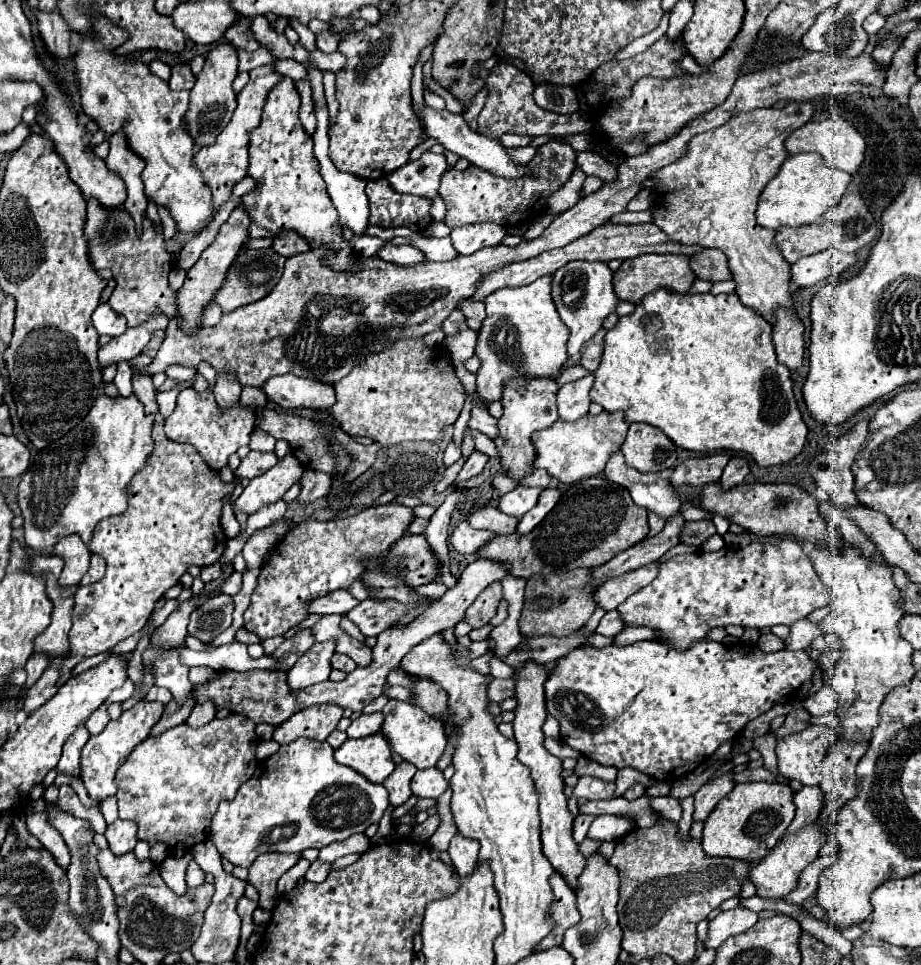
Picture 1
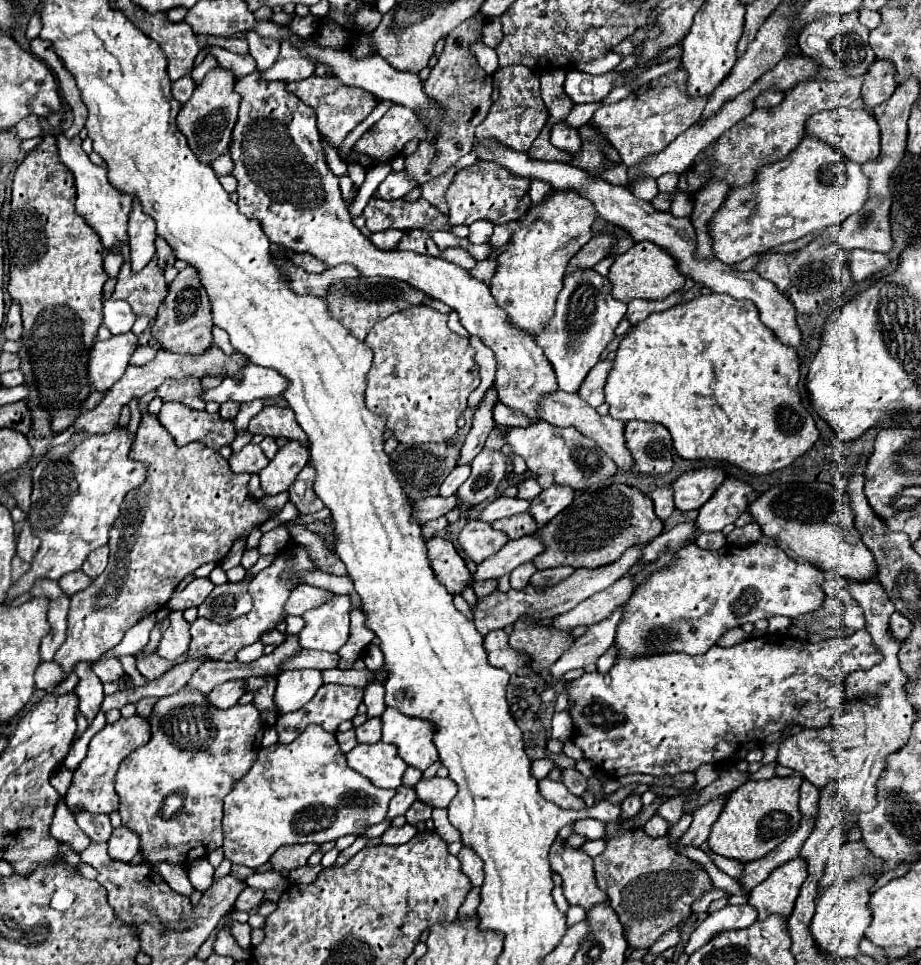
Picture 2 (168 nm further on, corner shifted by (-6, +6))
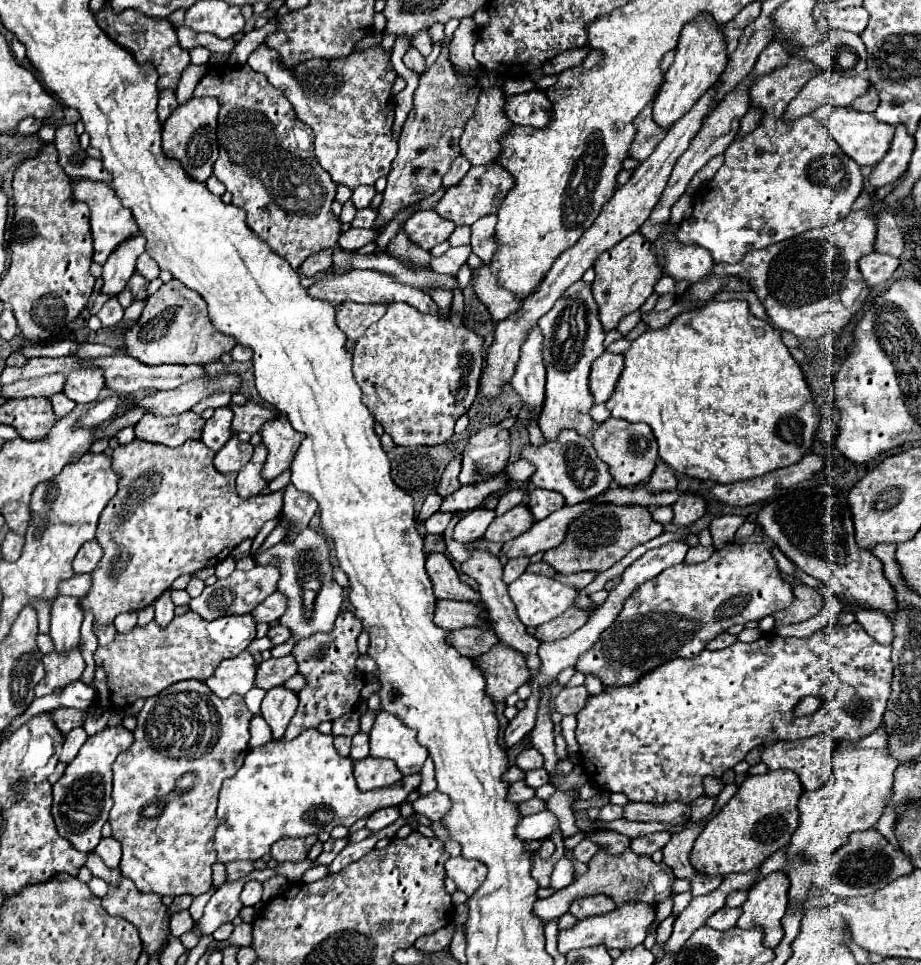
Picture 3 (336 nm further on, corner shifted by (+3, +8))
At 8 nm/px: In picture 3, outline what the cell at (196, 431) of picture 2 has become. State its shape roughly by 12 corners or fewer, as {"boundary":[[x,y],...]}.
{"boundary":[[193,411],[143,415],[135,437],[179,447],[199,439],[205,419]]}

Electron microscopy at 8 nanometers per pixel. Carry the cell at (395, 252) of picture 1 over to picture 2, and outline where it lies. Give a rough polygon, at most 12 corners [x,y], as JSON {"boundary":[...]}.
{"boundary":[[400,229],[372,233],[370,241],[382,251],[394,251]]}

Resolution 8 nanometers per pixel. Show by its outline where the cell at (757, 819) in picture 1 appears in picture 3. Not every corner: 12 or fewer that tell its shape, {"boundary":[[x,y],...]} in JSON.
{"boundary":[[749,775],[699,833],[709,877],[757,869],[799,825],[801,781]]}

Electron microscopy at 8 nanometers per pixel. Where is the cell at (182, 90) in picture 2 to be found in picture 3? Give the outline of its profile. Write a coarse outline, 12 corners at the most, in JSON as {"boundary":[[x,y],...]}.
{"boundary":[[173,91],[159,95],[159,123],[177,109]]}

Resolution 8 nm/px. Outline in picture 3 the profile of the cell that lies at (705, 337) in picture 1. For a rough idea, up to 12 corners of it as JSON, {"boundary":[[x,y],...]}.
{"boundary":[[747,301],[645,331],[605,405],[659,457],[737,483],[823,413]]}

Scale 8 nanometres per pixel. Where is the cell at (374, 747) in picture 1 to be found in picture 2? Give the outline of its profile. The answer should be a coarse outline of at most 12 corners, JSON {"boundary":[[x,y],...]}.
{"boundary":[[358,743],[346,759],[382,789],[406,771],[394,745]]}

